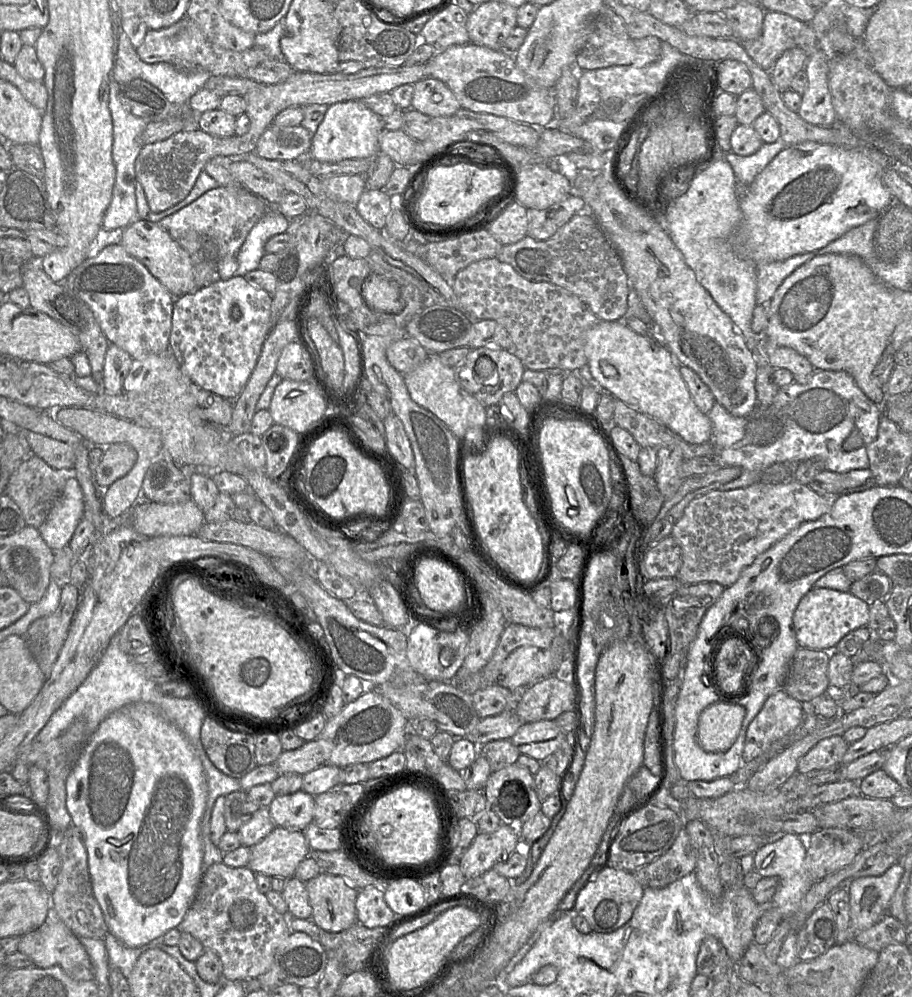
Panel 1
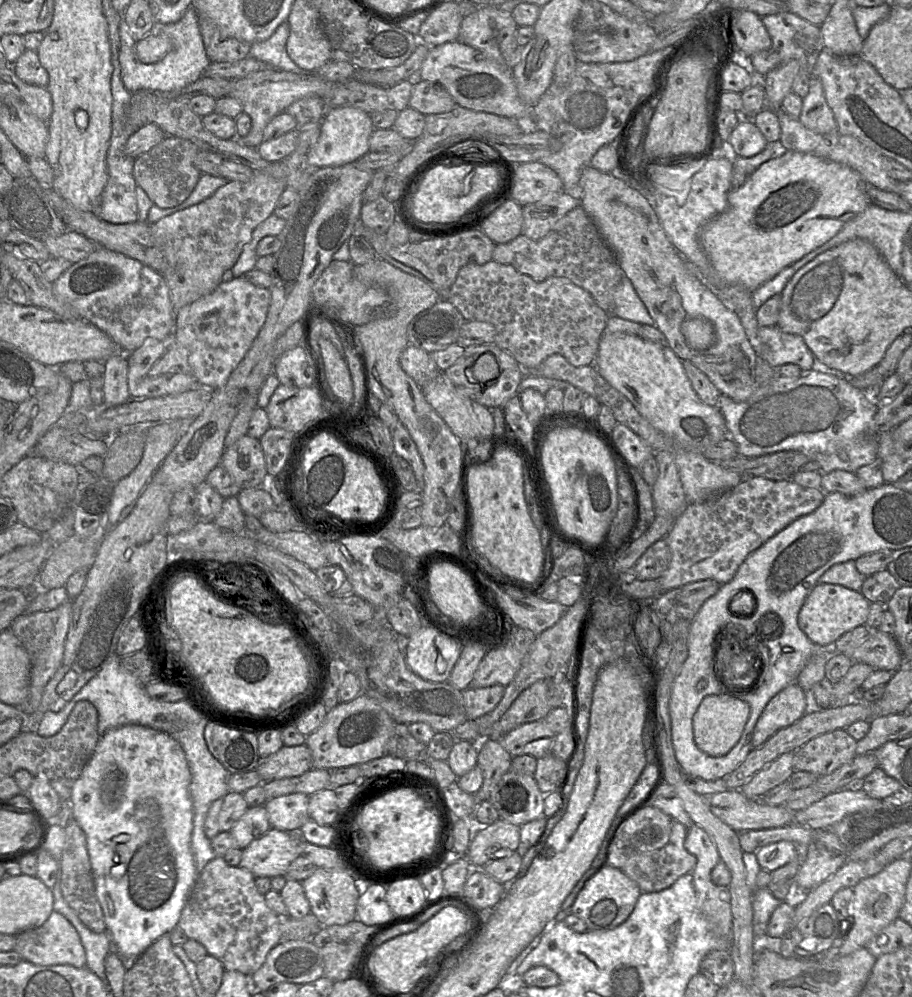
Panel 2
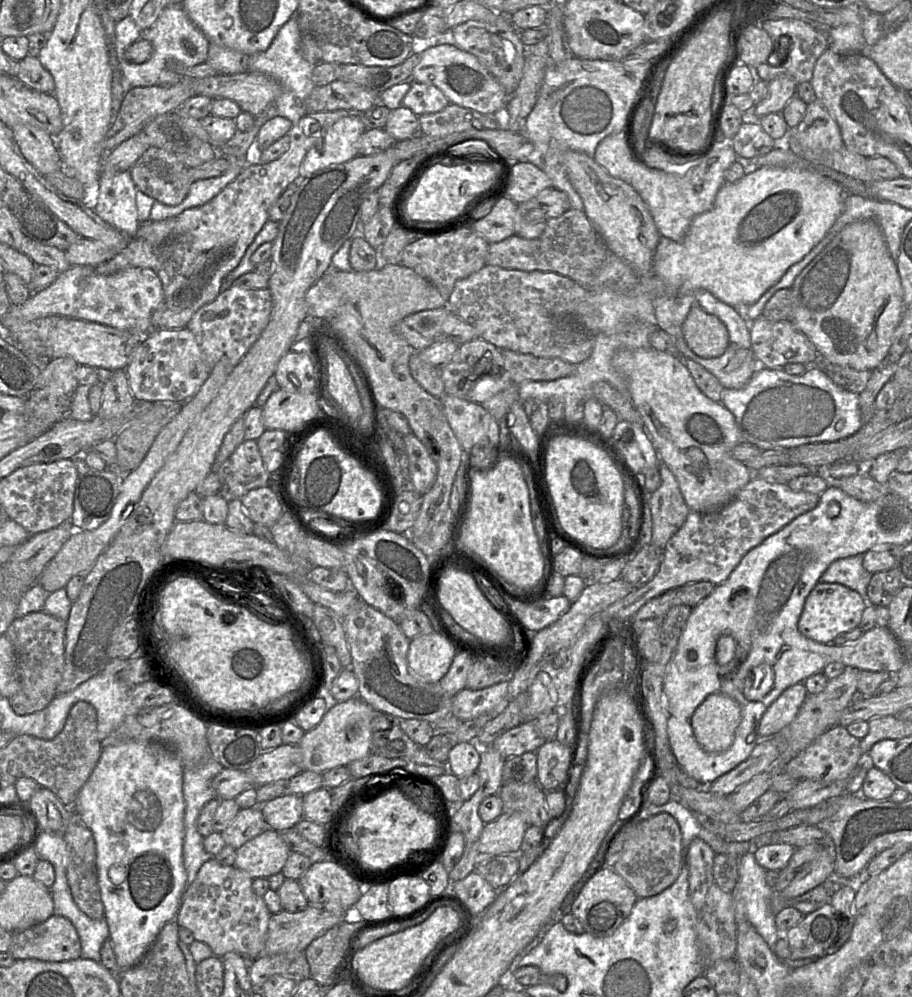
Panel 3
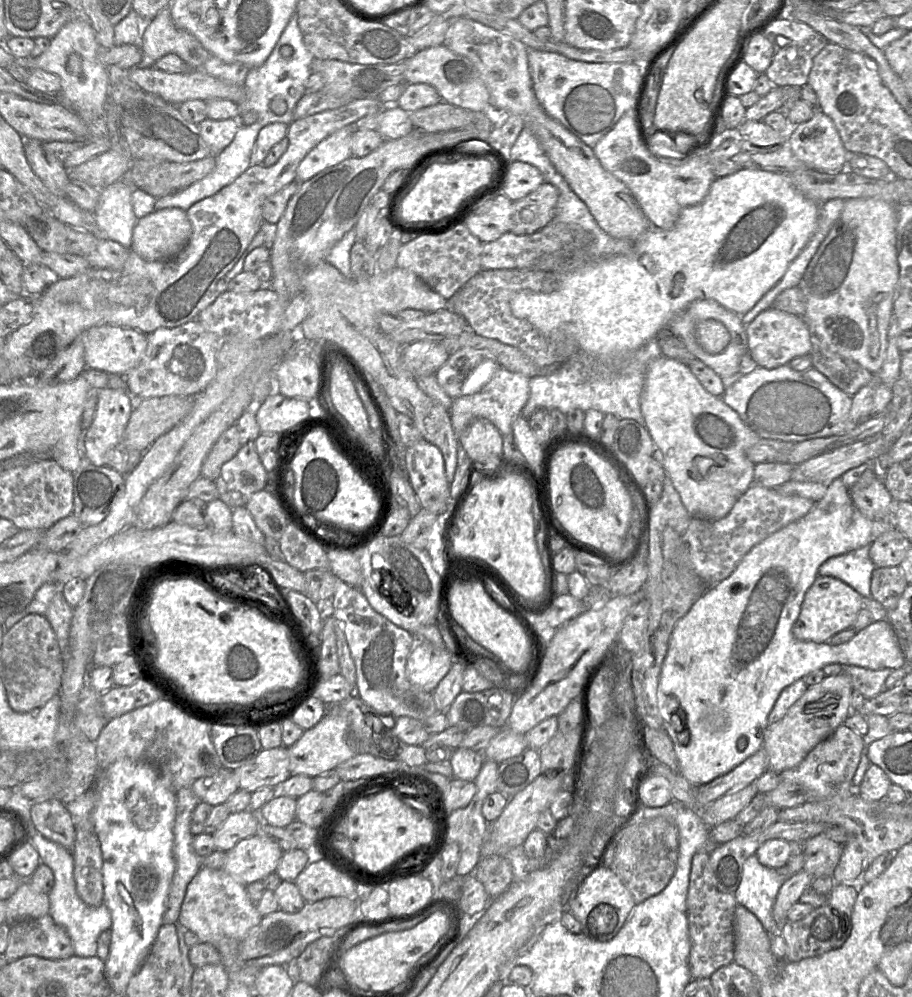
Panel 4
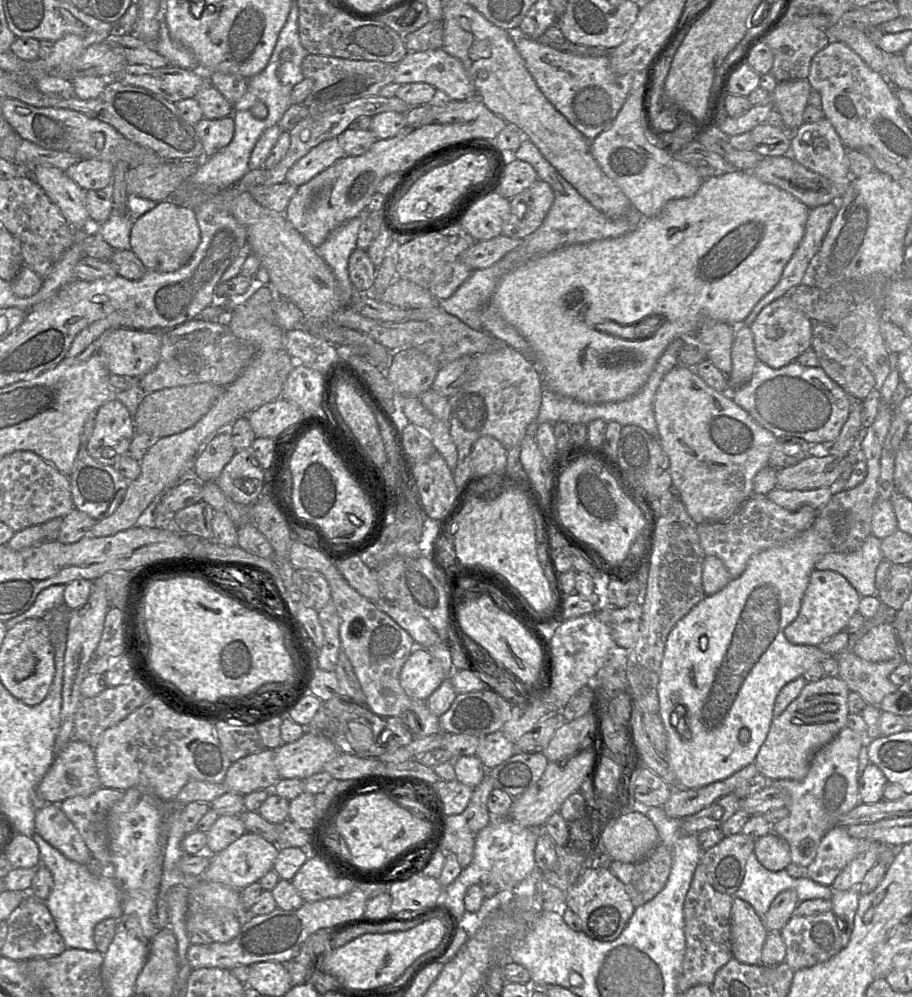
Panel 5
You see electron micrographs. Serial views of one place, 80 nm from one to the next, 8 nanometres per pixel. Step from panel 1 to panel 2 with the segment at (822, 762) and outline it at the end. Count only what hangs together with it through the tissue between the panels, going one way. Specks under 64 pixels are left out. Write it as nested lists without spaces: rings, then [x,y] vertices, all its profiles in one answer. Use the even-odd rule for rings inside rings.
[[[845,729],[817,736],[794,752],[794,771],[826,776],[856,756],[857,741]]]

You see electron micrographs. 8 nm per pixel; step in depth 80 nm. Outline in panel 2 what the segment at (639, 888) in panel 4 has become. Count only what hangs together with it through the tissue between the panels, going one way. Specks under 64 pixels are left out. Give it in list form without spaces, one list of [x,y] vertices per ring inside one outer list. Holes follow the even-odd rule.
[[[673,821],[669,841],[664,847],[636,854],[626,862],[622,868],[623,873],[639,886],[642,893],[662,891],[670,887],[681,876],[692,873],[697,860],[684,846],[687,830],[680,822]]]

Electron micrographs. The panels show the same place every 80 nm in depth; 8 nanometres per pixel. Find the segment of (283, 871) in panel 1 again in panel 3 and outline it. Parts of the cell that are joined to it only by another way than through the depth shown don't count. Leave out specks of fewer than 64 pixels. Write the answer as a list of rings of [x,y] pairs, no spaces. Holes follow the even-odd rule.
[[[266,828],[236,849],[234,867],[250,878],[268,878],[280,873],[290,854],[280,834]]]

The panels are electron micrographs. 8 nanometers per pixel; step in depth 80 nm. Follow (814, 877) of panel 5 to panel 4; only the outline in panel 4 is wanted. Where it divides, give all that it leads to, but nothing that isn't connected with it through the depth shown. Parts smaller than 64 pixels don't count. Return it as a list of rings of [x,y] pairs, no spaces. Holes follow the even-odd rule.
[[[824,833],[804,842],[803,871],[815,878],[832,877],[842,855],[843,845],[829,839]]]

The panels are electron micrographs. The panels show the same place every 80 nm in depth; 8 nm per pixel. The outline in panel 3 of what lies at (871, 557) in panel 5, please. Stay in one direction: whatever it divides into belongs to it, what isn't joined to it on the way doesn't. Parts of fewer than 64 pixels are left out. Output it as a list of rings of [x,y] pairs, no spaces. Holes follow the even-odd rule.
[[[857,554],[847,558],[842,558],[832,562],[820,577],[821,582],[842,584],[856,592],[864,599],[866,606],[871,605],[867,596],[867,586],[872,574],[863,567],[864,554]]]

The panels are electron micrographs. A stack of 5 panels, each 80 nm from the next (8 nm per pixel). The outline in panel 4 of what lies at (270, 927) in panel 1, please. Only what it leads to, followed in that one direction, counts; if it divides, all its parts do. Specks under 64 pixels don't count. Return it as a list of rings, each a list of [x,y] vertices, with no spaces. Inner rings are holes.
[[[201,867],[186,888],[178,923],[194,932],[200,943],[215,945],[223,937],[242,941],[263,917],[250,901],[246,886],[222,869]]]

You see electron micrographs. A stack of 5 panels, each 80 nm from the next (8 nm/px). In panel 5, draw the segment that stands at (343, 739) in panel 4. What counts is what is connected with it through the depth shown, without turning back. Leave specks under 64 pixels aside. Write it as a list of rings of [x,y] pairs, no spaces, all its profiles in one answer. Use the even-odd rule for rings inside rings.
[[[305,731],[297,741],[283,743],[273,751],[280,778],[301,780],[321,772],[324,765],[339,753],[332,741],[312,731]]]

